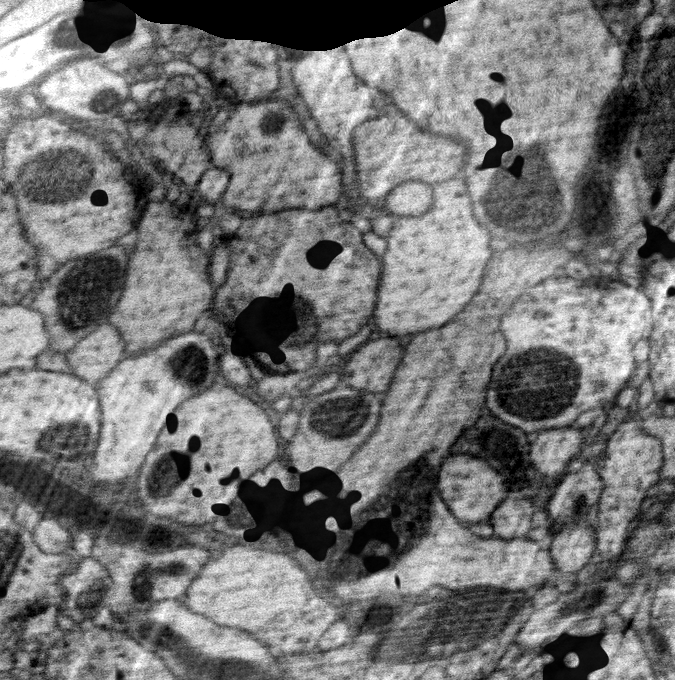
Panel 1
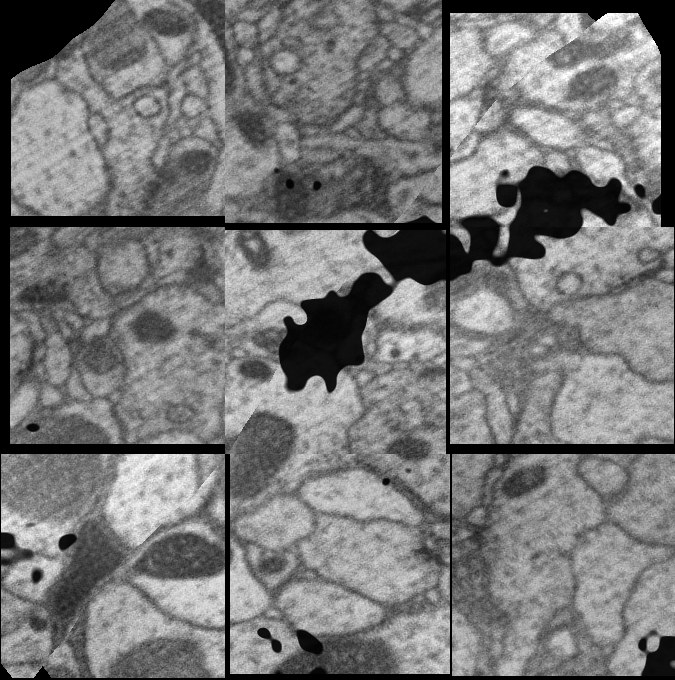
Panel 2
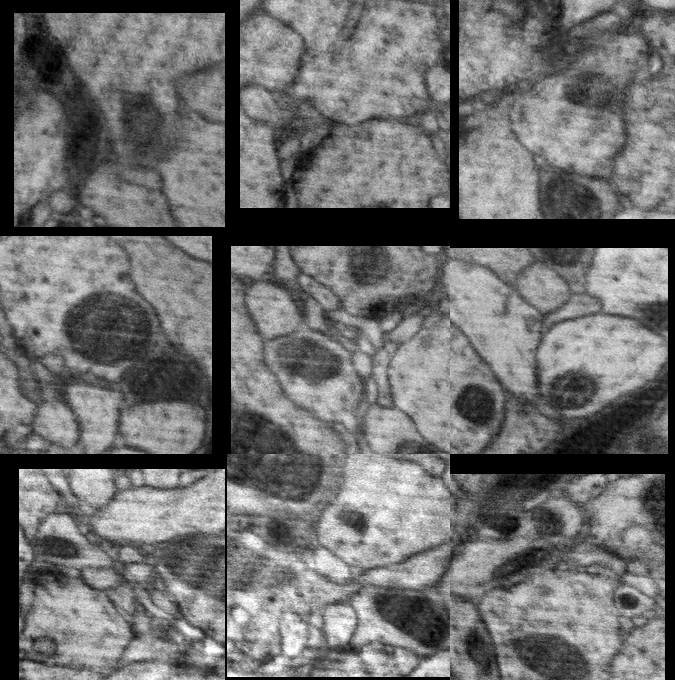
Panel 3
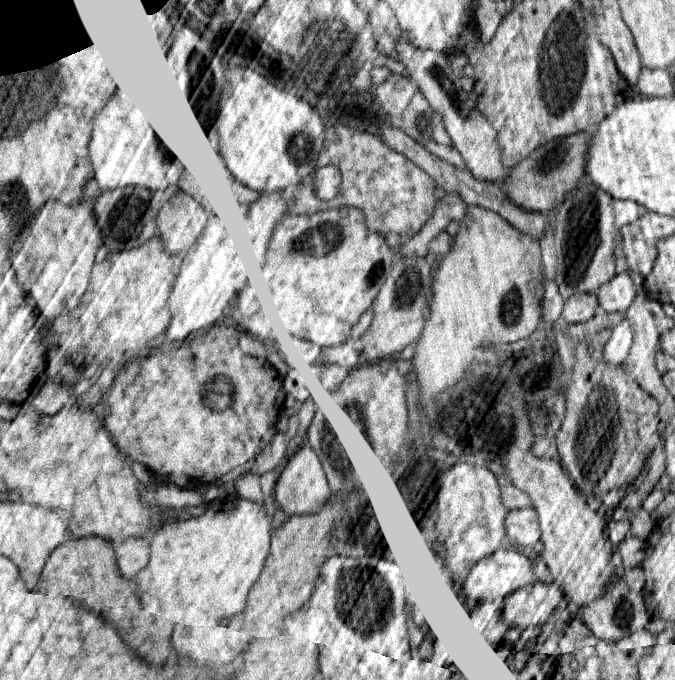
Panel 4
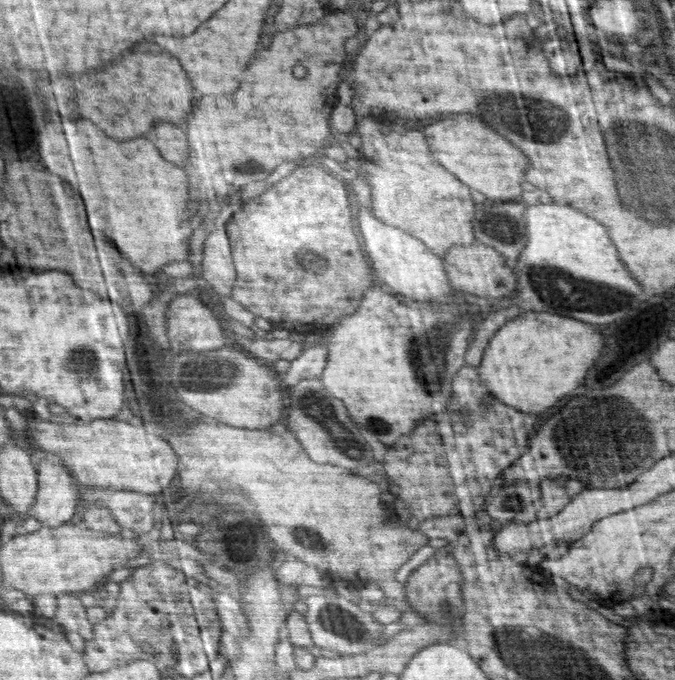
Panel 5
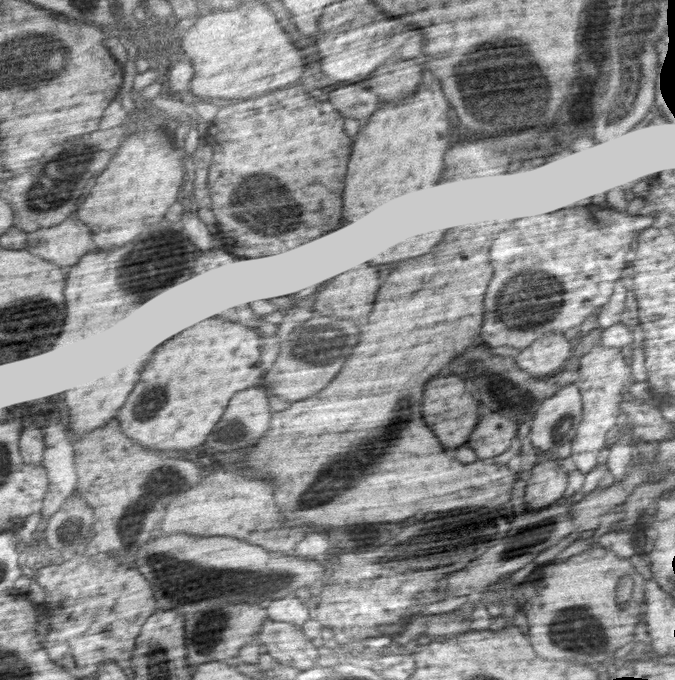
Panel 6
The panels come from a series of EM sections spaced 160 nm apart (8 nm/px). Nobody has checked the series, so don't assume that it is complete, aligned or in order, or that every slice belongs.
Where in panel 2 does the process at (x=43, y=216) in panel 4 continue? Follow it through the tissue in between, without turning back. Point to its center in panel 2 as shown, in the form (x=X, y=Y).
(x=315, y=607)

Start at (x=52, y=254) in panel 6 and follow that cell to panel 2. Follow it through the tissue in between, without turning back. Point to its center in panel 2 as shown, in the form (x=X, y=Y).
(x=284, y=520)

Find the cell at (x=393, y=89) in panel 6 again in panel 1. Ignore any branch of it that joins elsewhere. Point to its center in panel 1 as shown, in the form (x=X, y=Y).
(x=410, y=199)

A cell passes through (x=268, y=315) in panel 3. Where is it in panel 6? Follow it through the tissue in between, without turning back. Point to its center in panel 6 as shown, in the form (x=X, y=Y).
(x=348, y=295)

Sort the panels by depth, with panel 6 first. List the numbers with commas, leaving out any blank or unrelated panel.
6, 1, 3, 4, 5, 2

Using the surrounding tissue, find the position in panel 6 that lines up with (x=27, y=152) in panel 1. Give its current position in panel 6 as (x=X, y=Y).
(x=8, y=38)

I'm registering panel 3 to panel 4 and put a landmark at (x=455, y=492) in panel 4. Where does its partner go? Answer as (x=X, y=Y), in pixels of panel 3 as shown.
(x=177, y=416)

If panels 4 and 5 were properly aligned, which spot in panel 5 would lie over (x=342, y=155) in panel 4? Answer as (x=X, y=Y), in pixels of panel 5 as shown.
(x=510, y=427)

